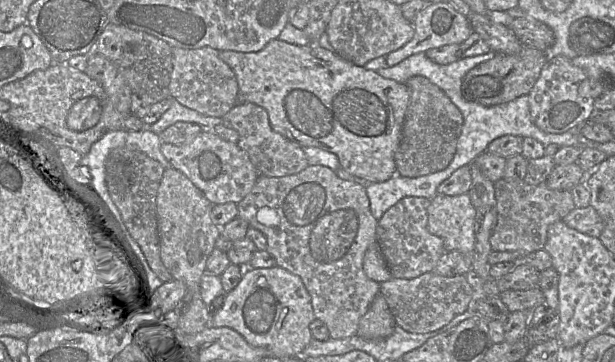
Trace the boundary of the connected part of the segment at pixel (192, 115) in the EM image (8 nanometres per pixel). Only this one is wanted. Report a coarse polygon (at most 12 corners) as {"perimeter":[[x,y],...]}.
{"perimeter":[[172,96],[169,109],[144,130],[159,135],[179,121],[211,130],[222,124],[220,117],[202,115]]}

